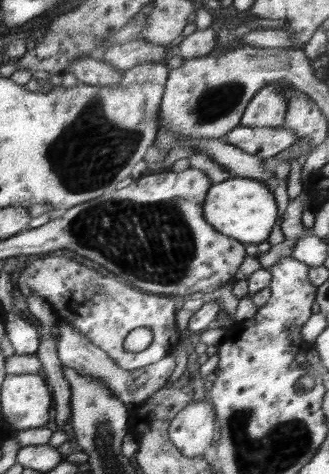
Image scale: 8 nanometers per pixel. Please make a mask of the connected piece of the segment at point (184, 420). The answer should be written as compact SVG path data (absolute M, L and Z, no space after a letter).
M205 400L186 405L169 427L170 441L187 458L203 455L215 437L215 412Z

